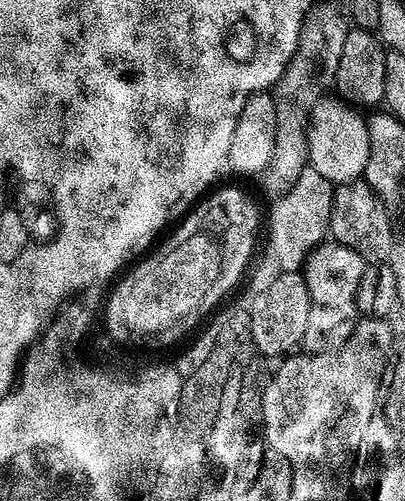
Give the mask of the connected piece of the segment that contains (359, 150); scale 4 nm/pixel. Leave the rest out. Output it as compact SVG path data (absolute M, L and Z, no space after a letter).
M325 95L320 98L319 101L316 102L315 111L312 113L310 118L310 124L308 127L308 159L310 162L310 167L314 171L318 171L318 175L322 175L328 181L332 182L333 186L339 187L342 185L346 185L352 182L355 182L357 179L363 178L364 175L364 168L368 163L368 156L370 155L370 139L368 138L368 122L362 116L359 117L359 112L352 110L349 106L342 104L341 102L337 101L337 98L332 95Z

